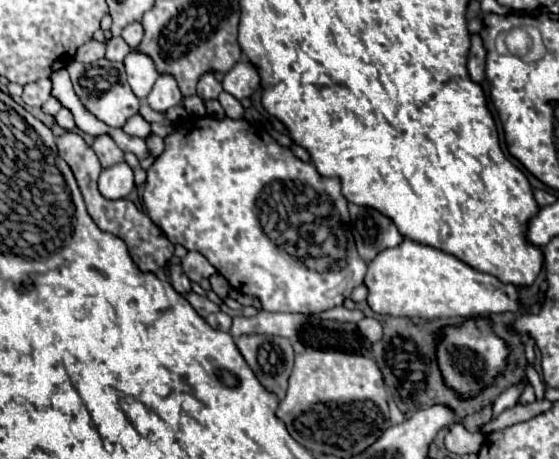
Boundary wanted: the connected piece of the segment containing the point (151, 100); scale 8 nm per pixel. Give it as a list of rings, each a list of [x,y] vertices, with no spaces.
[[[169,74],[159,76],[153,90],[151,90],[151,94],[147,96],[147,104],[155,112],[165,112],[171,106],[181,104],[181,100],[183,100],[183,96],[181,96],[181,92],[177,88],[177,82]]]

